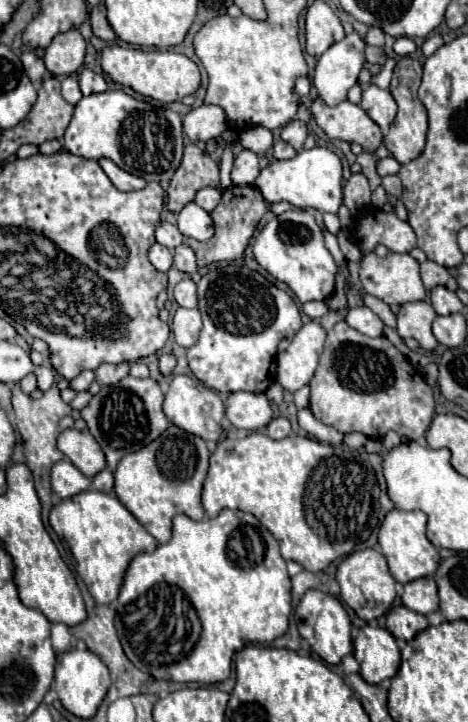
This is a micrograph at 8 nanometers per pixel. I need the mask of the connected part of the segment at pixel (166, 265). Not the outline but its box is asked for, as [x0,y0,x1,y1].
[148,243,174,273]

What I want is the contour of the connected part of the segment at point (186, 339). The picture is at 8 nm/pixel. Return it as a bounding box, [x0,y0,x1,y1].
[172,307,202,349]

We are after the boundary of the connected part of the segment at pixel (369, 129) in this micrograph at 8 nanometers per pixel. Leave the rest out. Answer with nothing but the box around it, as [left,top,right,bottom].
[312,97,382,153]

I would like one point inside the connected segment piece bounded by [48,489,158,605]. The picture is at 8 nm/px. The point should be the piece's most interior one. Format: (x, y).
(102, 534)

